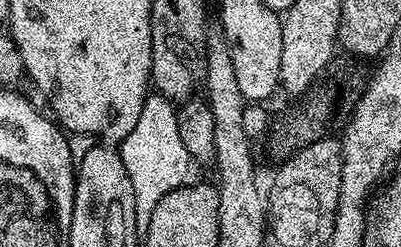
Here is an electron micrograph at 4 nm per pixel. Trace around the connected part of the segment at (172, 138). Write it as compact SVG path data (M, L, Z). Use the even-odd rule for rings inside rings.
M148 95L143 104L141 119L137 119L137 127L133 127L129 135L125 135L117 148L125 163L125 171L129 171L129 183L133 183L135 224L145 231L157 203L161 203L161 199L165 199L165 195L169 195L174 189L183 188L188 180L187 168L192 168L193 165L191 157L185 151L185 143L181 143L176 106L168 97Z

